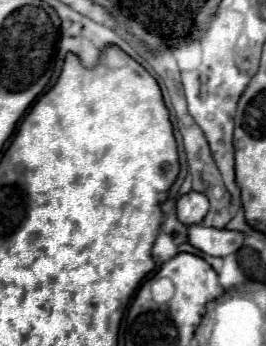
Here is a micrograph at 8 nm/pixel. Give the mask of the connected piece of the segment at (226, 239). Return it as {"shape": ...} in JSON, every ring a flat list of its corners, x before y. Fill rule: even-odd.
{"shape":[[204,225,188,227,188,243,192,243,202,253,214,255,214,257,226,257,230,253,236,253,242,247,244,237,246,235,242,231,216,229,216,227,204,227]]}

